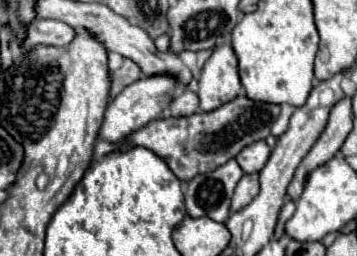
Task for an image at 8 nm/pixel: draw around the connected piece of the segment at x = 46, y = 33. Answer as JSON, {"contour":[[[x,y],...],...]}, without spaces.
{"contour":[[[33,20],[29,26],[29,36],[25,40],[25,46],[57,46],[57,48],[67,48],[75,38],[75,30],[61,22],[61,20]]]}

